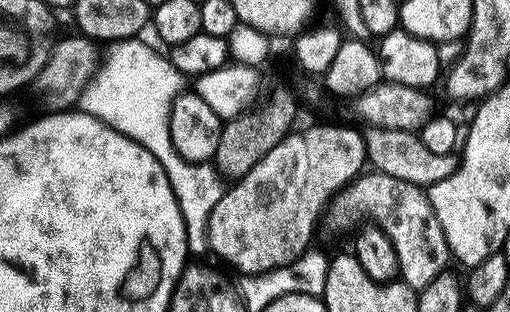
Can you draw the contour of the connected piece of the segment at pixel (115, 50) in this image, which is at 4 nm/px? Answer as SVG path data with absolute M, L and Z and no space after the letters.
M140 38L115 41L109 47L112 49L105 54L104 61L102 56L91 79L79 93L78 104L83 111L89 112L114 130L123 132L150 150L154 158L158 158L162 170L166 170L166 178L170 178L174 198L184 219L189 253L207 253L208 219L226 190L211 163L191 164L178 154L178 150L174 150L168 123L172 104L182 91L182 77L167 55L159 56L150 45L142 41Z

